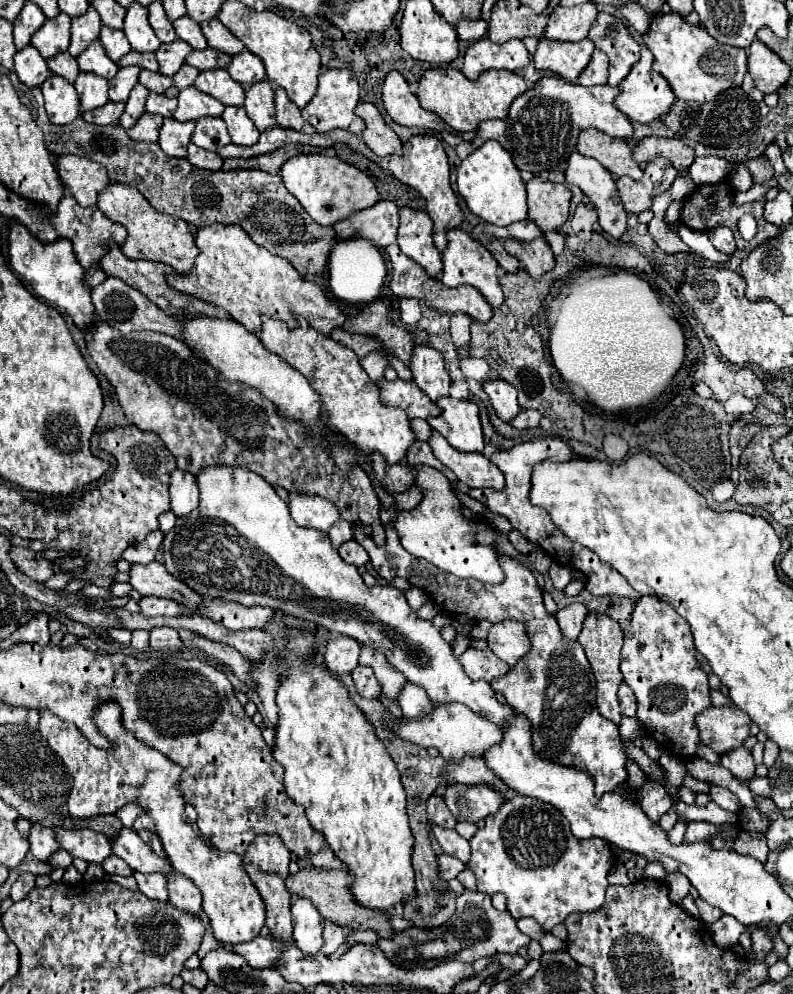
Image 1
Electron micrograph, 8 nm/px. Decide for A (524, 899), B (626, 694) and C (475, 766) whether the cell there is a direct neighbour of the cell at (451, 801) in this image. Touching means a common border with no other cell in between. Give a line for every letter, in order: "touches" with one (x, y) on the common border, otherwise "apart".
A: touches (496, 809)
B: apart
C: touches (480, 783)

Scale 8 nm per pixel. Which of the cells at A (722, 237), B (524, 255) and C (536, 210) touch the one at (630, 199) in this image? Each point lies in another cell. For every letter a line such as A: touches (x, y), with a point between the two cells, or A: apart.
A: apart
B: apart
C: apart

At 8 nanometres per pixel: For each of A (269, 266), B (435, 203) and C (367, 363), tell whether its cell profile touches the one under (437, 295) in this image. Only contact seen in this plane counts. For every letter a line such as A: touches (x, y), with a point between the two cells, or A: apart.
A: apart
B: apart
C: apart

